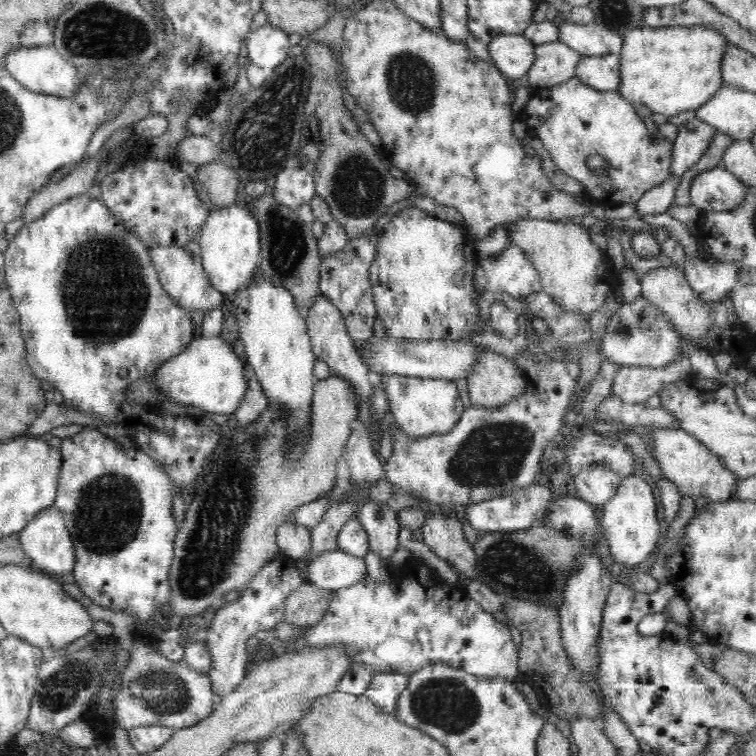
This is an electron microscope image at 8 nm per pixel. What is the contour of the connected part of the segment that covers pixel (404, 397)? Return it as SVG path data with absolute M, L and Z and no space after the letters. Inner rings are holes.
M380 375L379 386L386 393L395 426L408 438L446 434L458 424L458 418L465 410L457 385L448 379Z

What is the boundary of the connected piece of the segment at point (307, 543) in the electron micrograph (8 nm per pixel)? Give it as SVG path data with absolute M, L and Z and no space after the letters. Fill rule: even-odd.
M283 523L276 532L280 555L289 559L304 561L312 548L311 530L302 525Z

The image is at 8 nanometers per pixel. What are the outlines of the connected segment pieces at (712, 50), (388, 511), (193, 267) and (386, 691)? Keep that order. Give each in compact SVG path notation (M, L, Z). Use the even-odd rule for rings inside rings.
M708 25L640 27L628 31L619 57L621 82L618 93L631 104L646 105L666 117L696 110L724 86L722 62L729 40Z
M368 502L356 516L365 529L369 540L369 551L380 559L390 559L399 546L397 513L387 504Z
M178 245L157 246L151 251L153 265L158 272L158 280L162 283L164 291L172 296L176 305L186 309L188 313L202 310L206 312L212 309L218 309L223 304L223 295L214 289L205 275L202 263L195 261L190 253L184 250L184 247Z
M379 671L373 676L364 695L368 697L378 710L393 714L400 692L408 686L410 675L395 671Z

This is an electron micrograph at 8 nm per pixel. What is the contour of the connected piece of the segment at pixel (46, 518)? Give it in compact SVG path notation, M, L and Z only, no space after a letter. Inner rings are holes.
M56 507L42 509L41 512L19 533L22 549L33 562L32 566L38 566L46 572L52 574L72 573L76 565L76 552L69 531L66 529L65 522Z

